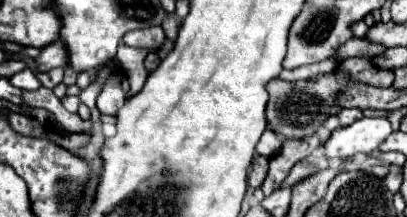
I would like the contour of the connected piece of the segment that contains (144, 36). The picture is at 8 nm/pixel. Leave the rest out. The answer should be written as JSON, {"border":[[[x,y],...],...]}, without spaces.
{"border":[[[150,26],[150,28],[142,28],[142,30],[132,30],[122,40],[124,40],[126,46],[154,48],[154,46],[160,46],[166,40],[166,36],[164,36],[160,26]]]}

